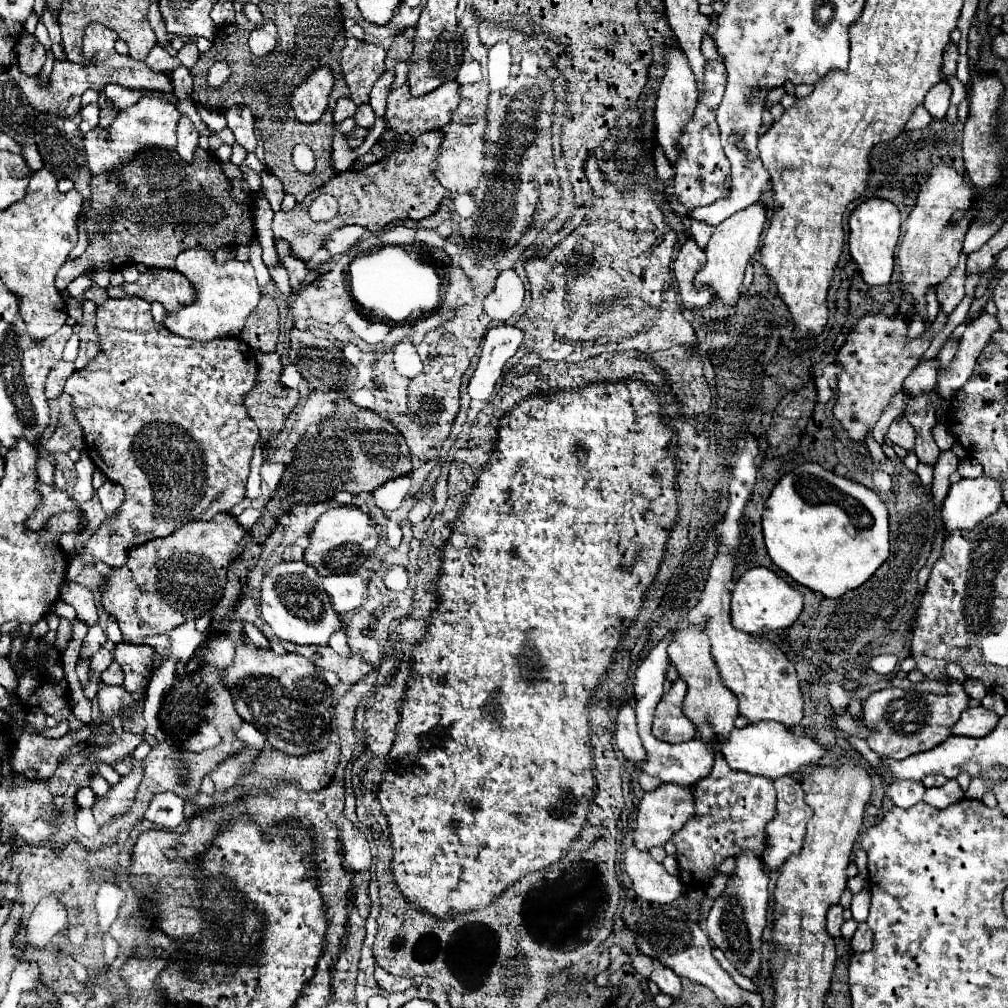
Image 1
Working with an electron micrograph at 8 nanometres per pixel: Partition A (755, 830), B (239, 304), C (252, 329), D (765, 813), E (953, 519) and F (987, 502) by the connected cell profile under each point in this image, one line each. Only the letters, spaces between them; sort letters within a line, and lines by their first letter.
A D
B
C
E F

